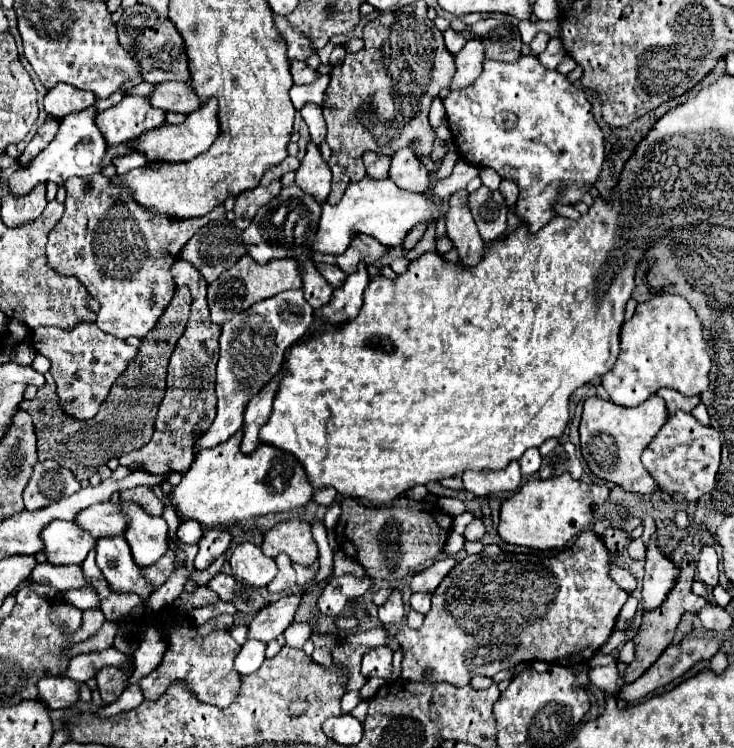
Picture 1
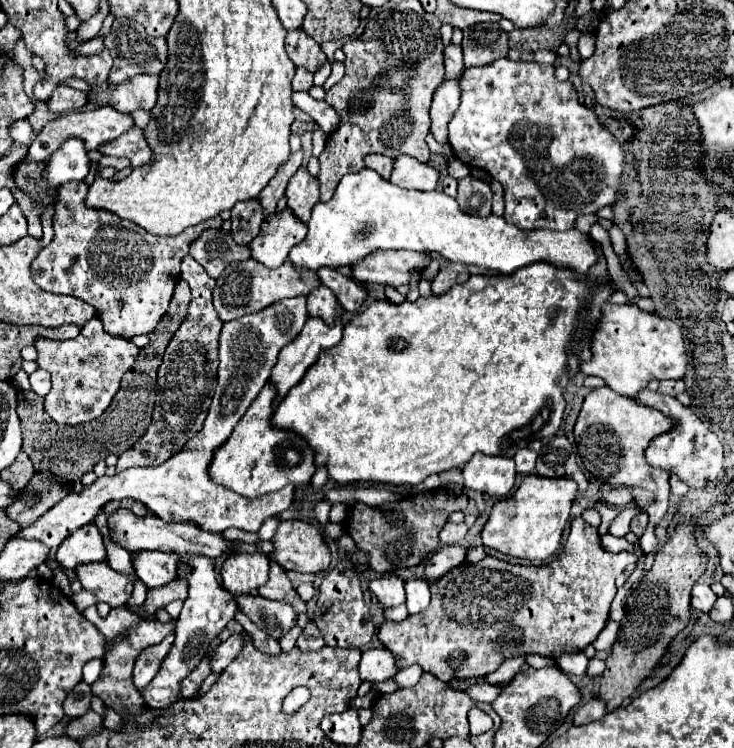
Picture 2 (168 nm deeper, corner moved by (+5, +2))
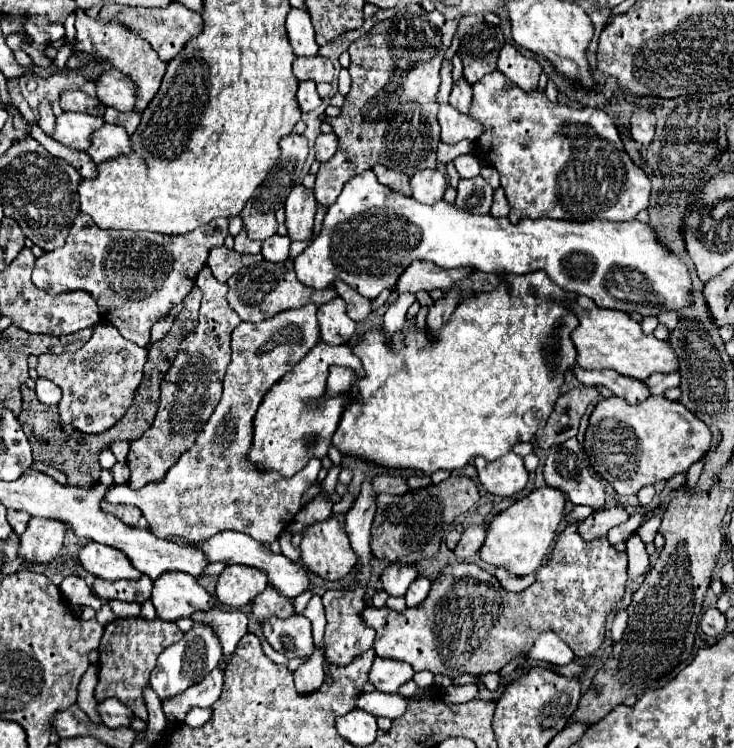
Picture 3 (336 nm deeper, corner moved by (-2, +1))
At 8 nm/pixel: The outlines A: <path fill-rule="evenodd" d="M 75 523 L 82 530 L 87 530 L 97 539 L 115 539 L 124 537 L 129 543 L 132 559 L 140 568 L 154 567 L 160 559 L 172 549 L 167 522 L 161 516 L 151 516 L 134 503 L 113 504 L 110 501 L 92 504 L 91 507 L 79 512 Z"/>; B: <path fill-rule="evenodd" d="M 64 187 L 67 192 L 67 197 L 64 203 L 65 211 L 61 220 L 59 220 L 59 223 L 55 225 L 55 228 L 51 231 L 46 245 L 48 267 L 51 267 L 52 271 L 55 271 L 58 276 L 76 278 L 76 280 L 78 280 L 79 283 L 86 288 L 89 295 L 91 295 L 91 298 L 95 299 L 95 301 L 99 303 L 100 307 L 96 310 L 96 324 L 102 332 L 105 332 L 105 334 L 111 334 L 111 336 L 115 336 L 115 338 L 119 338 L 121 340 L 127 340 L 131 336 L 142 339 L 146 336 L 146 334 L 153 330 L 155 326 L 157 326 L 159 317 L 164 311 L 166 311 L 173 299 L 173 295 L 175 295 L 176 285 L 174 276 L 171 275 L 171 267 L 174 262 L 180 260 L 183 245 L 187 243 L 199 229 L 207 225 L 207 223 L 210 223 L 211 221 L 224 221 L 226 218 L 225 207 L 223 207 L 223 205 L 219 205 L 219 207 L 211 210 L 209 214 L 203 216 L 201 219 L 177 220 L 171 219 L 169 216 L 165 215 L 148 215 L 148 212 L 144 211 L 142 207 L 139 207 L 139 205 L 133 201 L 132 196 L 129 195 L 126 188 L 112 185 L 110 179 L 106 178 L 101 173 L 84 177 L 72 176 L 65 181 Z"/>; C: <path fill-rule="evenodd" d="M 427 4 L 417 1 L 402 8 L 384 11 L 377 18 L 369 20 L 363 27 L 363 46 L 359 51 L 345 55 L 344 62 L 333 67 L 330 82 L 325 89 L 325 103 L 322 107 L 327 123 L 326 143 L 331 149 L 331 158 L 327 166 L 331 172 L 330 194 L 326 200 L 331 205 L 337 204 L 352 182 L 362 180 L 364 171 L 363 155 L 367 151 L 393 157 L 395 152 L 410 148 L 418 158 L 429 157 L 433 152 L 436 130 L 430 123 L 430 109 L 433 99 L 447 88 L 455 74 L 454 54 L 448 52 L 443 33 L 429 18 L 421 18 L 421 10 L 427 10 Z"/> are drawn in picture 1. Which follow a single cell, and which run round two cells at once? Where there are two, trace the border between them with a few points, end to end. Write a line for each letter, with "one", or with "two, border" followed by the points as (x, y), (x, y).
A: two, border (120, 504), (120, 508), (127, 518), (124, 536)
B: one
C: one

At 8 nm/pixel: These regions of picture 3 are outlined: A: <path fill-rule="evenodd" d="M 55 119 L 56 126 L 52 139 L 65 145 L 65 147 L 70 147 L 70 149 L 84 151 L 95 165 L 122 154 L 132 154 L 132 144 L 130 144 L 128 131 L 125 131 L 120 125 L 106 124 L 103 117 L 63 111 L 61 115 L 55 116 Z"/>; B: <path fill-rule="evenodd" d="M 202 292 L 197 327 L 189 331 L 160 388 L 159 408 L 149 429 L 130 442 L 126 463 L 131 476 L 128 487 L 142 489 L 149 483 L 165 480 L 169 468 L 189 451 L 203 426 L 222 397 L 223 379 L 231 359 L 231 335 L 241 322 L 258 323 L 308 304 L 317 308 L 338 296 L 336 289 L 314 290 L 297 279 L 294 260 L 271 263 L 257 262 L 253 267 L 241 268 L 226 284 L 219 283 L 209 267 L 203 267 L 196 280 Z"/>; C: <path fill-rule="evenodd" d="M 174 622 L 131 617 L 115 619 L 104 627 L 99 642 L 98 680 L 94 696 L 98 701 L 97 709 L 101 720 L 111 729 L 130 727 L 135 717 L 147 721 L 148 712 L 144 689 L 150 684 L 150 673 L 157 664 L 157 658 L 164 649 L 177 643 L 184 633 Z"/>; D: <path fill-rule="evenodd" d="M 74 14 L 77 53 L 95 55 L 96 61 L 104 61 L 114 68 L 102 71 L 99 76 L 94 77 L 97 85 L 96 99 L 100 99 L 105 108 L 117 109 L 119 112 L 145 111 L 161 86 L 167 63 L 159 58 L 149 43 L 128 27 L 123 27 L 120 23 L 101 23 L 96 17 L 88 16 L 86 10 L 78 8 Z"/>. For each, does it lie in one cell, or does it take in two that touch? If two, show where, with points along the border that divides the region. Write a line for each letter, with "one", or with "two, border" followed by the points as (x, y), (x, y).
A: two, border (106, 124), (91, 135), (91, 141), (85, 151)
B: two, border (226, 283), (226, 301), (242, 321)
C: two, border (98, 702), (105, 698), (117, 698), (135, 716)
D: two, border (113, 69), (119, 70), (134, 84), (135, 103), (132, 106), (132, 110)

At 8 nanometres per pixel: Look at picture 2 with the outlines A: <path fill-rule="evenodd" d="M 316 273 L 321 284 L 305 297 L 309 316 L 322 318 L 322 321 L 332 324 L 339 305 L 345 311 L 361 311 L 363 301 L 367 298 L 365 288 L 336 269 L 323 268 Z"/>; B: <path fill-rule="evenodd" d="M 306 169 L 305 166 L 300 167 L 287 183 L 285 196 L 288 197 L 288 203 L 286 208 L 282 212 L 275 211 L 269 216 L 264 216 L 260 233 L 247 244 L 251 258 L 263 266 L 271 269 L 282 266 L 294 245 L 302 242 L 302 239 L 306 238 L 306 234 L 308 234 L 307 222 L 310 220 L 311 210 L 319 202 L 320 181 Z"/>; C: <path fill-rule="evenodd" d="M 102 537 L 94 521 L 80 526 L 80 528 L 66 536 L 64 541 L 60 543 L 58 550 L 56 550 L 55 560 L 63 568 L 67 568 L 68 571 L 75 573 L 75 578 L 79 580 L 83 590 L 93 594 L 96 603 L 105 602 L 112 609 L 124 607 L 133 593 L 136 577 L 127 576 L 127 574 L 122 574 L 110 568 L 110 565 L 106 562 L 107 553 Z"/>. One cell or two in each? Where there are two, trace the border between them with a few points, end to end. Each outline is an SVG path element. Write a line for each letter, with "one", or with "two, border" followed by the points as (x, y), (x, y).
A: two, border (321, 284), (323, 283), (334, 294), (339, 304)
B: two, border (287, 204), (293, 213), (306, 223)
C: two, border (105, 561), (85, 562), (79, 564), (74, 571)

